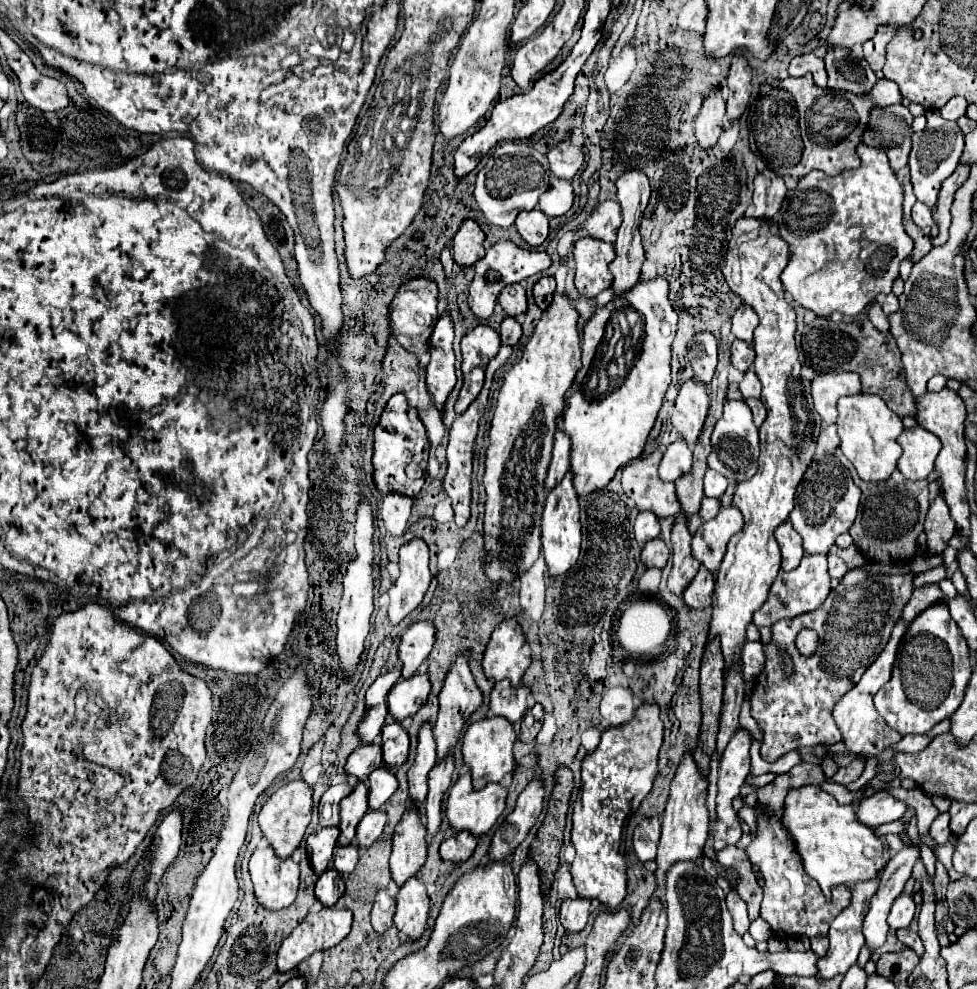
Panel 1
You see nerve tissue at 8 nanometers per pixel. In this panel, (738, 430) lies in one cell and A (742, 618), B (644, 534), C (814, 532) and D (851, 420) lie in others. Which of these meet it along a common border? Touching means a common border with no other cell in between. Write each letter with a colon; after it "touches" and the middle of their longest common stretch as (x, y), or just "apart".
A: touches (757, 458)
B: apart
C: apart
D: apart

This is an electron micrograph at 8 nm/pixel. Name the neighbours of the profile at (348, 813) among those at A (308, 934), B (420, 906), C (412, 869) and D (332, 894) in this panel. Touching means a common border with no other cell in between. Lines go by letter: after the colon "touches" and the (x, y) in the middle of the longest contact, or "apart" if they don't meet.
A: apart
B: apart
C: apart
D: apart

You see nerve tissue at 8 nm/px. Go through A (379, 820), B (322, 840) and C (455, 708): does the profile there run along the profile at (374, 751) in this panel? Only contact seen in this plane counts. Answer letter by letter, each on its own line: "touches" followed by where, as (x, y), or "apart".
A: apart
B: apart
C: apart

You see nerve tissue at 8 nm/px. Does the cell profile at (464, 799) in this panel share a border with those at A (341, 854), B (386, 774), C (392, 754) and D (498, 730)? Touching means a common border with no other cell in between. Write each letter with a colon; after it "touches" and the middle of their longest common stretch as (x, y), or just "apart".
A: apart
B: apart
C: apart
D: touches (483, 786)

